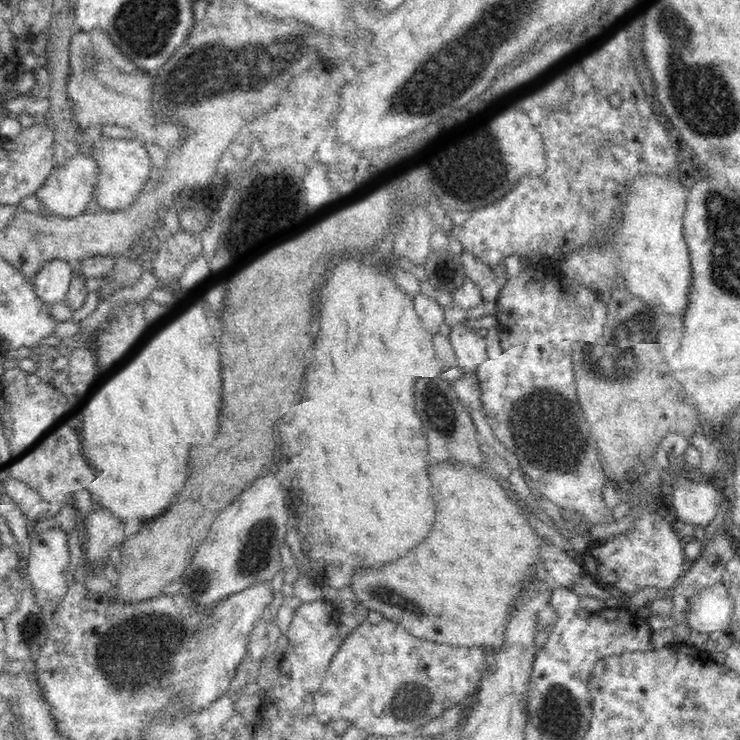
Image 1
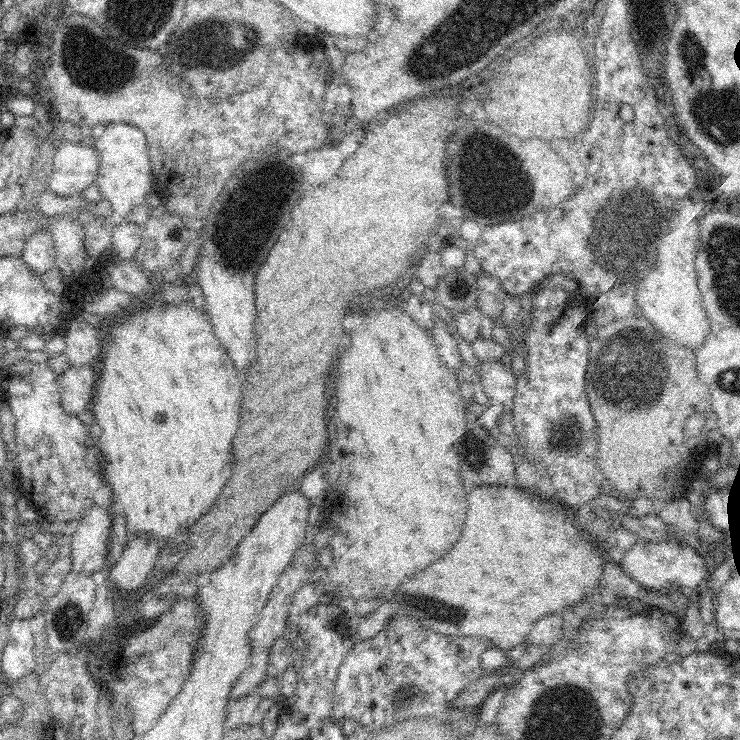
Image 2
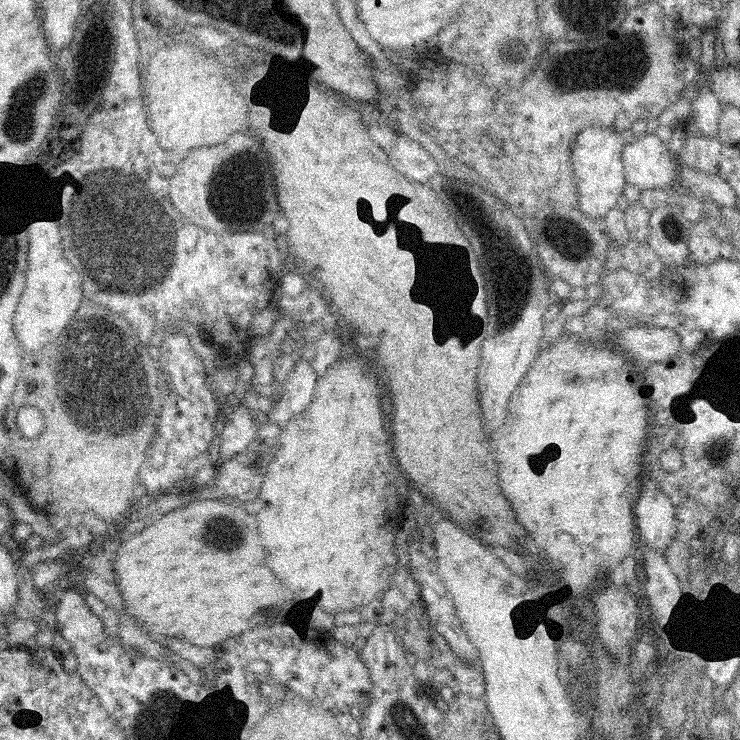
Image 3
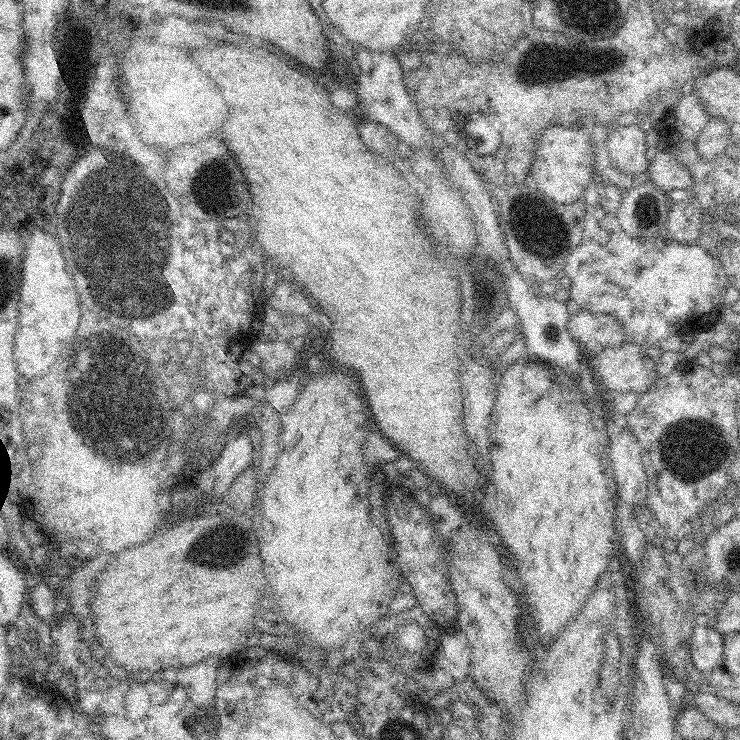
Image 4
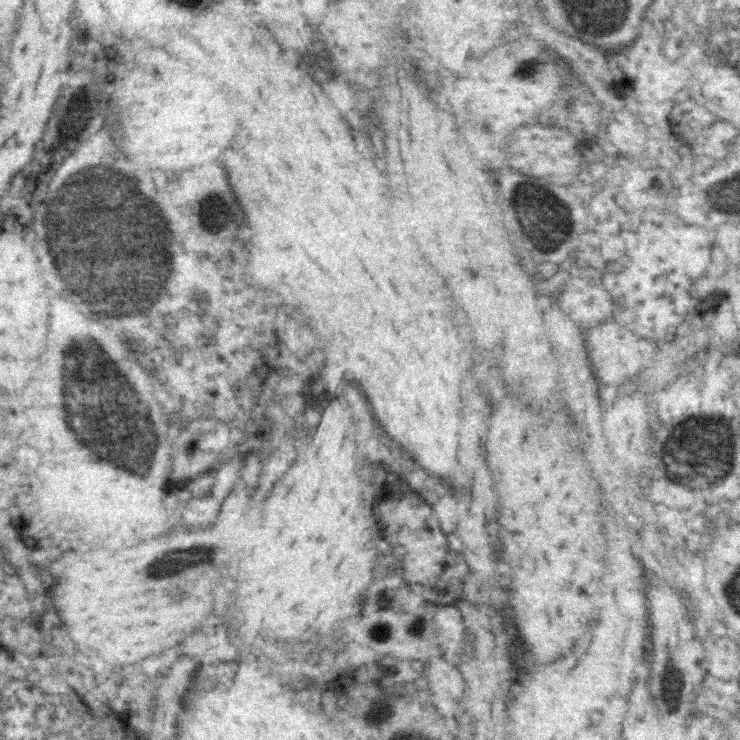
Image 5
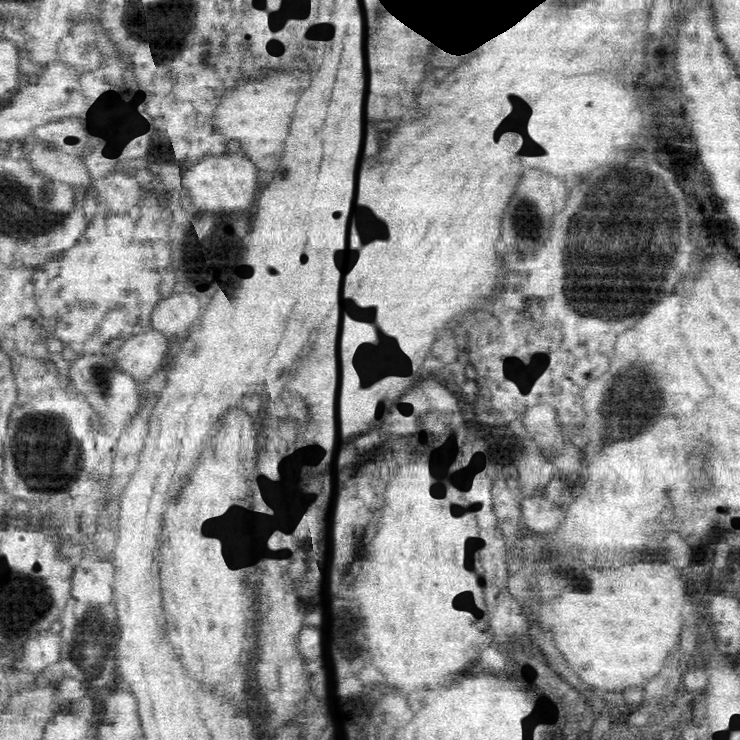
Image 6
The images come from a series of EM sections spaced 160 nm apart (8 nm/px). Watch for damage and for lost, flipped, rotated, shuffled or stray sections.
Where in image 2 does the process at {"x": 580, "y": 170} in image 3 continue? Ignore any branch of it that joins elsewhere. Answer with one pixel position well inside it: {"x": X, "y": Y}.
{"x": 125, "y": 177}

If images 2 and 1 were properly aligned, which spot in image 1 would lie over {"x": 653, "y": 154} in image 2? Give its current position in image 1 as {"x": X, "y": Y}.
{"x": 648, "y": 142}

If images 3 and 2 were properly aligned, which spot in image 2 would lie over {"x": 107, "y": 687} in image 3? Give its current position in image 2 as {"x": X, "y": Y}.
{"x": 637, "y": 698}

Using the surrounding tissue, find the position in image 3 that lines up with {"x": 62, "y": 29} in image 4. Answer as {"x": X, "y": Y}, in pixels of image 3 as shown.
{"x": 75, "y": 50}

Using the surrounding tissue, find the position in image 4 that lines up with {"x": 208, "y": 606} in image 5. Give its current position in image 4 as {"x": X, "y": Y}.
{"x": 227, "y": 605}

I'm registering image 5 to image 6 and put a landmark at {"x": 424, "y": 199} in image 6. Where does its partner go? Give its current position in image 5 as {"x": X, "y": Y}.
{"x": 315, "y": 191}

